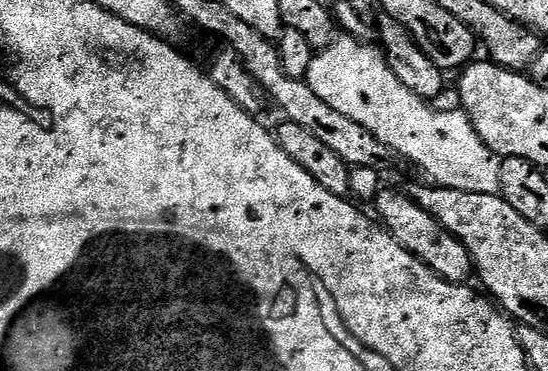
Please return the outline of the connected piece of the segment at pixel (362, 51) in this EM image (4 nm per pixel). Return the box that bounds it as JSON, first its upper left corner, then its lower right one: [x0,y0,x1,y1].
[305,34,502,195]

